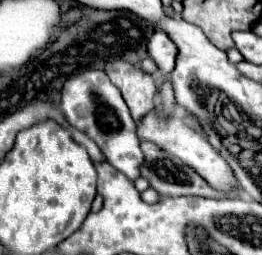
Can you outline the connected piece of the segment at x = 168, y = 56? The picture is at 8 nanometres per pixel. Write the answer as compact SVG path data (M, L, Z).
M156 31L148 39L146 49L148 49L148 57L158 65L158 71L162 75L168 75L174 69L174 59L176 59L178 49L176 49L176 45L170 41L170 37L166 33Z

